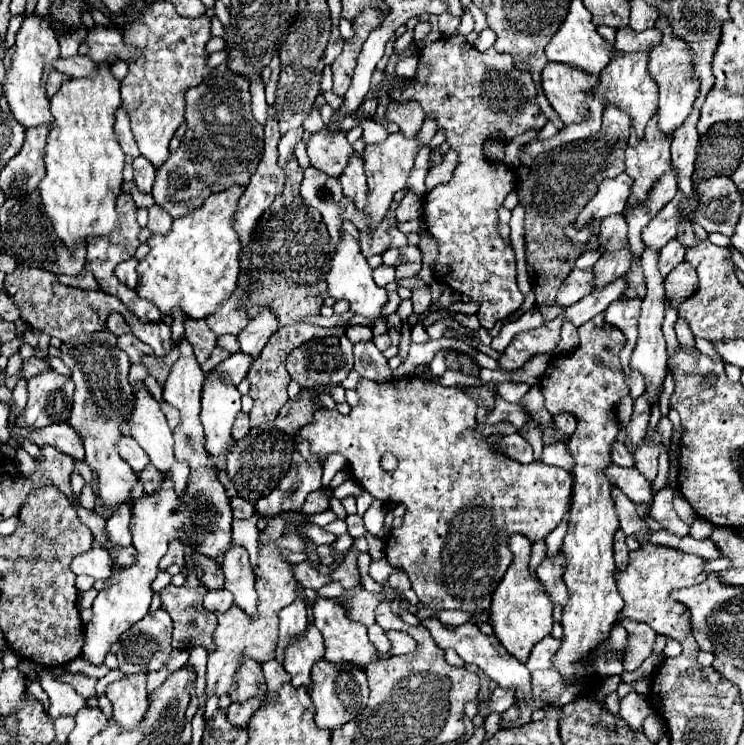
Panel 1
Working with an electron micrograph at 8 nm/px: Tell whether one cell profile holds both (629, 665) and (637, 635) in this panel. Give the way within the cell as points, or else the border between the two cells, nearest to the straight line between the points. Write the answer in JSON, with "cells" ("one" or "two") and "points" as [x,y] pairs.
{"cells":"one","points":[[635,651]]}

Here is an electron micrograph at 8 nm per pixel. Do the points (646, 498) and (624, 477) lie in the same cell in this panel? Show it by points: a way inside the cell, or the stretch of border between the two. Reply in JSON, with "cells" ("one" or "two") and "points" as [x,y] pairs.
{"cells":"one","points":[[633,490]]}

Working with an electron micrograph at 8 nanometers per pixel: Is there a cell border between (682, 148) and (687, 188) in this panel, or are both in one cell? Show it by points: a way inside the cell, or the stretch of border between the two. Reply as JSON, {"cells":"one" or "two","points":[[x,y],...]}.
{"cells":"one","points":[[685,171],[683,180]]}

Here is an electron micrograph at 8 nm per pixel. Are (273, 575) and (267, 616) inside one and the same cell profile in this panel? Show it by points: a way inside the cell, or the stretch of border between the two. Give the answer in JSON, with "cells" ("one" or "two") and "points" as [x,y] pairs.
{"cells":"one","points":[[271,606]]}

